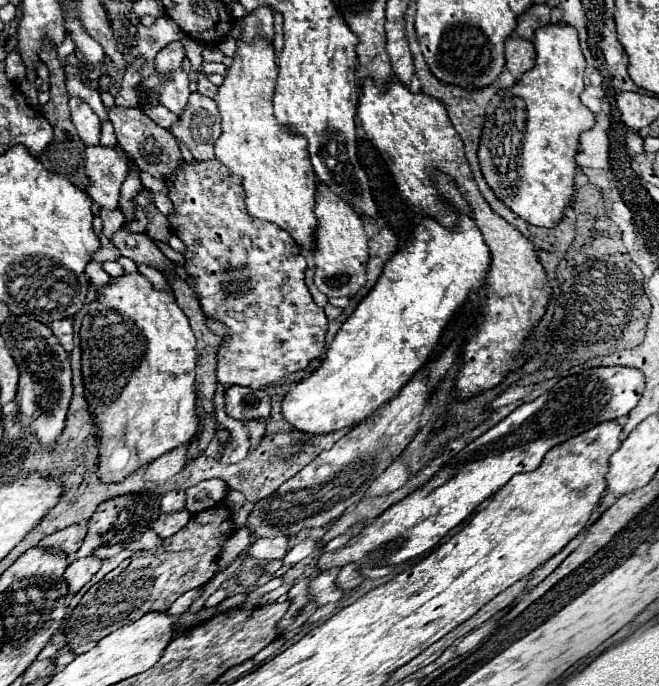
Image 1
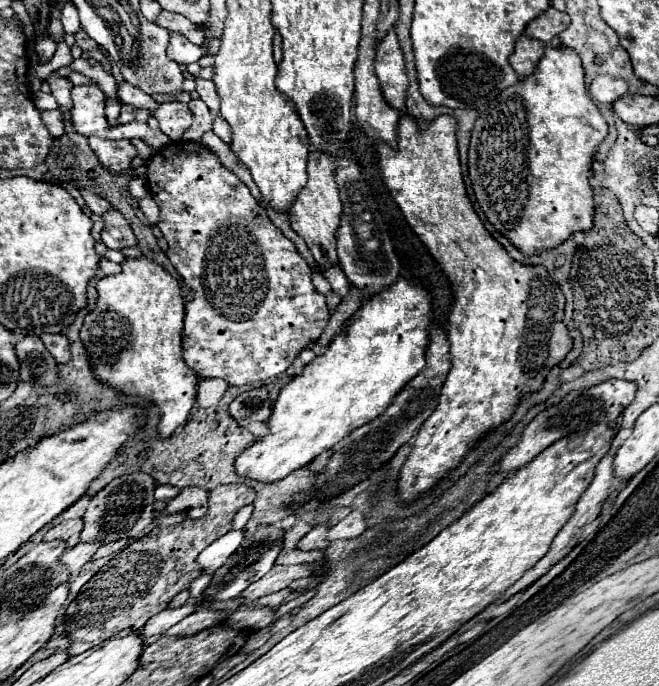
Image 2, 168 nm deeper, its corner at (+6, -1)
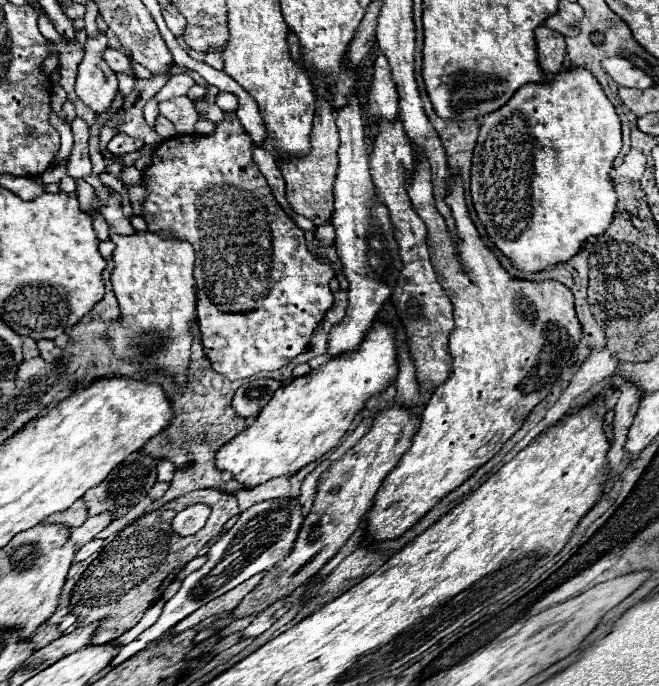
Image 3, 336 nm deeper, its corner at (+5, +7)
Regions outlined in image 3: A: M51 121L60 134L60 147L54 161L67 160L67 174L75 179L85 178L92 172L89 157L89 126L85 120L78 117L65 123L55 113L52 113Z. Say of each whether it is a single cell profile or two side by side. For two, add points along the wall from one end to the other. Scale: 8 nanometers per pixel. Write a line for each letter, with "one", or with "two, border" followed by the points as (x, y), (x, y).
A: two, border (69, 123), (73, 134), (73, 146), (68, 160)

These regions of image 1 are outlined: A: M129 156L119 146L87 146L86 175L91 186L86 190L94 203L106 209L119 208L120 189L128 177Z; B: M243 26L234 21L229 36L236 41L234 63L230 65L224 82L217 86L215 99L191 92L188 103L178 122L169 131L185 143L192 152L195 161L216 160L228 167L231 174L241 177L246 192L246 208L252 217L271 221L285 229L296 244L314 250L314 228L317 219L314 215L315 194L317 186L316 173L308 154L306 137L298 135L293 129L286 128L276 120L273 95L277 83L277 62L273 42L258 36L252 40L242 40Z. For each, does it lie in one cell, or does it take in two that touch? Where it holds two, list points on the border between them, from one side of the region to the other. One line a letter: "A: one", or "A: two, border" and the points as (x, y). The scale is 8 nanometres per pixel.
A: one
B: two, border (213, 99), (220, 115), (220, 133), (213, 147), (215, 157)

